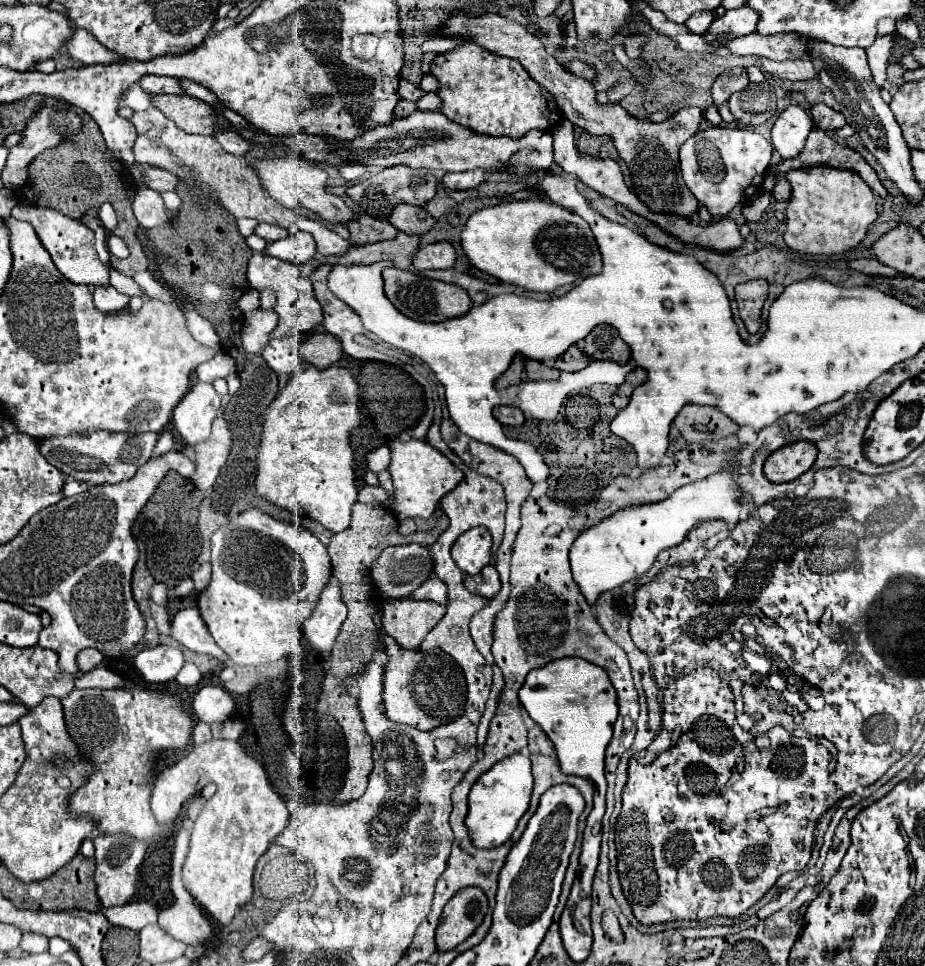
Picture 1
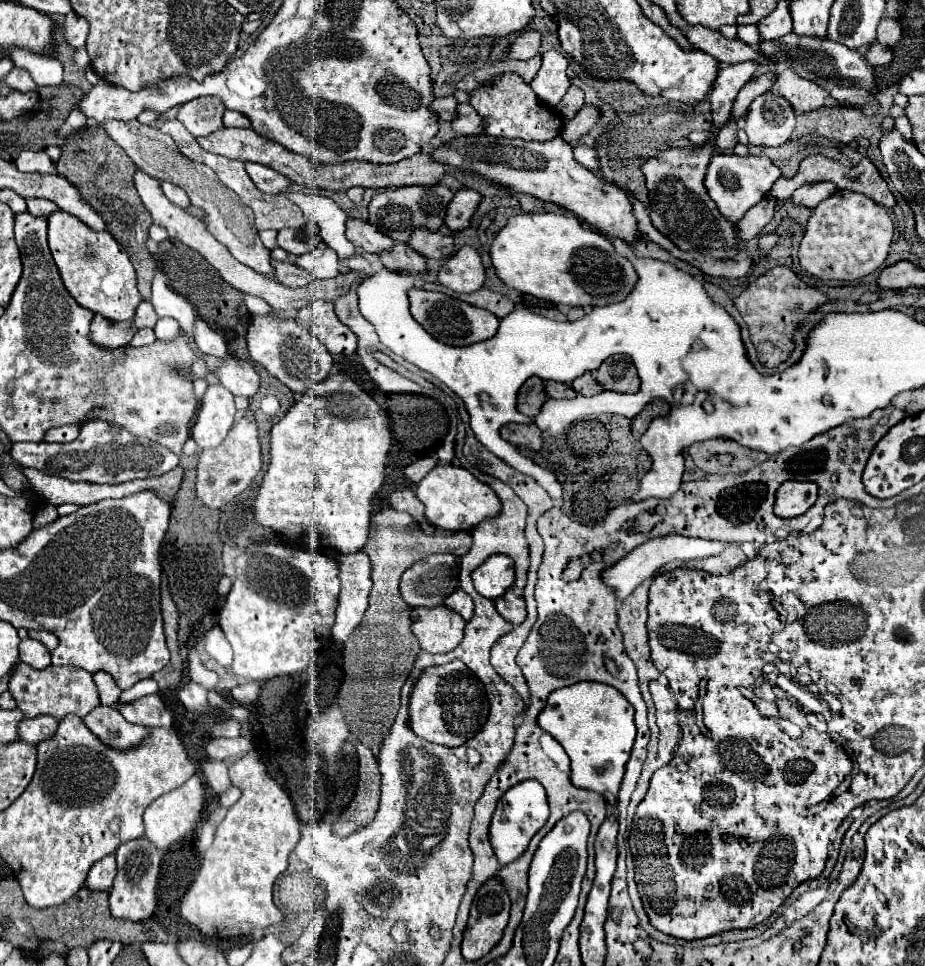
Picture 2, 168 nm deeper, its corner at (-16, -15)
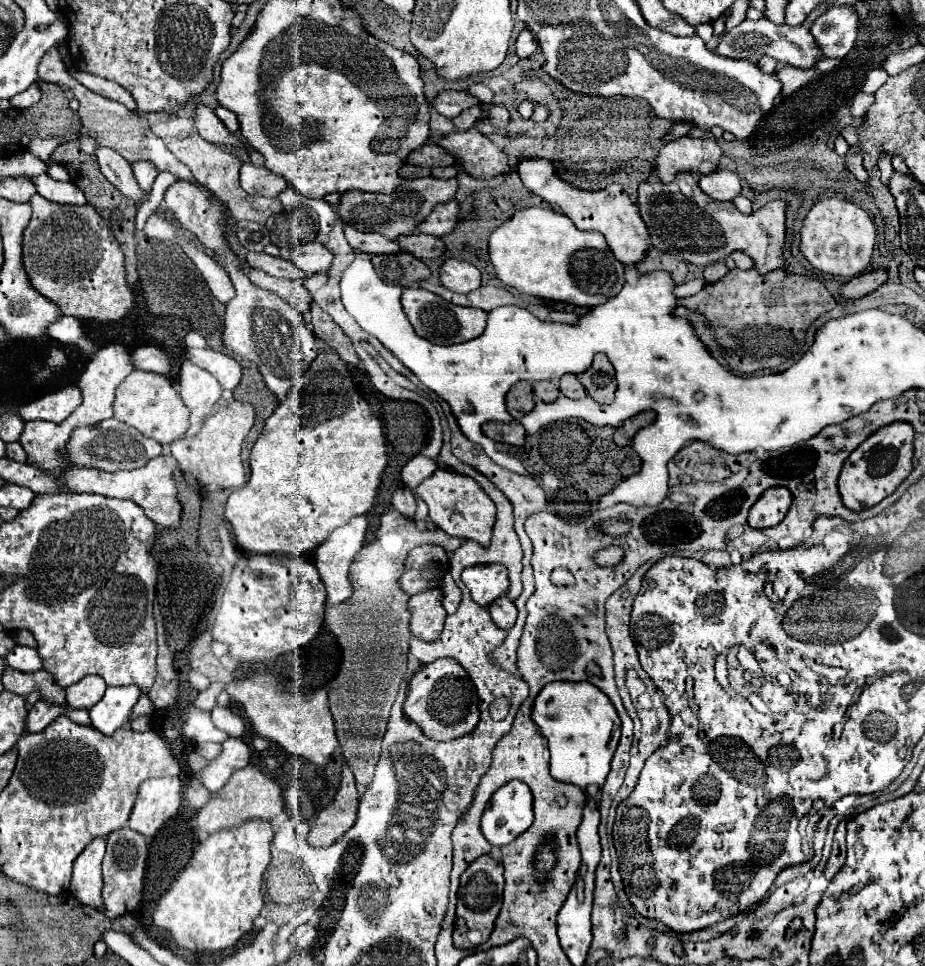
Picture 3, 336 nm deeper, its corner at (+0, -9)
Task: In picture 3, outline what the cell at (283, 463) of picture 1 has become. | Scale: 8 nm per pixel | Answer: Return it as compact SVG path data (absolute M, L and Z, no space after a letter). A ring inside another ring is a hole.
M324 351L312 361L310 369L294 381L288 397L266 419L264 429L252 447L250 479L244 487L230 493L226 519L244 551L306 555L326 541L336 527L346 525L352 517L366 513L374 505L376 487L380 485L386 461L382 423L356 391L346 363L334 351Z

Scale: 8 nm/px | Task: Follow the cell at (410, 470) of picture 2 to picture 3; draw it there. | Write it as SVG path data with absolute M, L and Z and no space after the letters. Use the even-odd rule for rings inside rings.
M422 453L414 455L402 469L402 481L408 489L414 489L418 483L422 483L426 477L430 477L434 471L436 471L436 461L434 459L428 459L424 457Z

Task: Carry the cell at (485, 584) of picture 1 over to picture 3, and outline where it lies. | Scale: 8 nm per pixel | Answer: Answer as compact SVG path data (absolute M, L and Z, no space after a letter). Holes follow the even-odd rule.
M498 597L490 607L488 607L490 617L494 619L494 623L500 629L510 629L516 621L516 605L512 601L508 601L508 597Z

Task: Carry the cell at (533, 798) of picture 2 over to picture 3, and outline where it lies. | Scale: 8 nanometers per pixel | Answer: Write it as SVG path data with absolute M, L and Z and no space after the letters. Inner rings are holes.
M508 781L502 785L490 799L490 805L482 813L482 835L488 839L494 847L504 847L510 841L514 841L520 833L524 833L534 821L532 813L532 793L530 787L522 781Z

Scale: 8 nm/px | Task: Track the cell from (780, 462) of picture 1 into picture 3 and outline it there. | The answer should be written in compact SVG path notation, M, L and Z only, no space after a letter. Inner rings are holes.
M770 487L762 493L762 497L752 505L748 515L748 525L756 529L778 525L792 503L792 493L786 487Z

